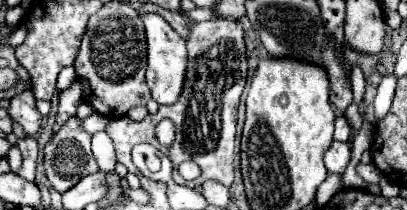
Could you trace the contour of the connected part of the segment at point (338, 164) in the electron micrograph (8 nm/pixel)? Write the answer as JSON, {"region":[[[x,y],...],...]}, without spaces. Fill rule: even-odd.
{"region":[[[332,142],[330,150],[324,154],[324,164],[330,174],[344,174],[350,160],[350,148],[344,142]]]}

